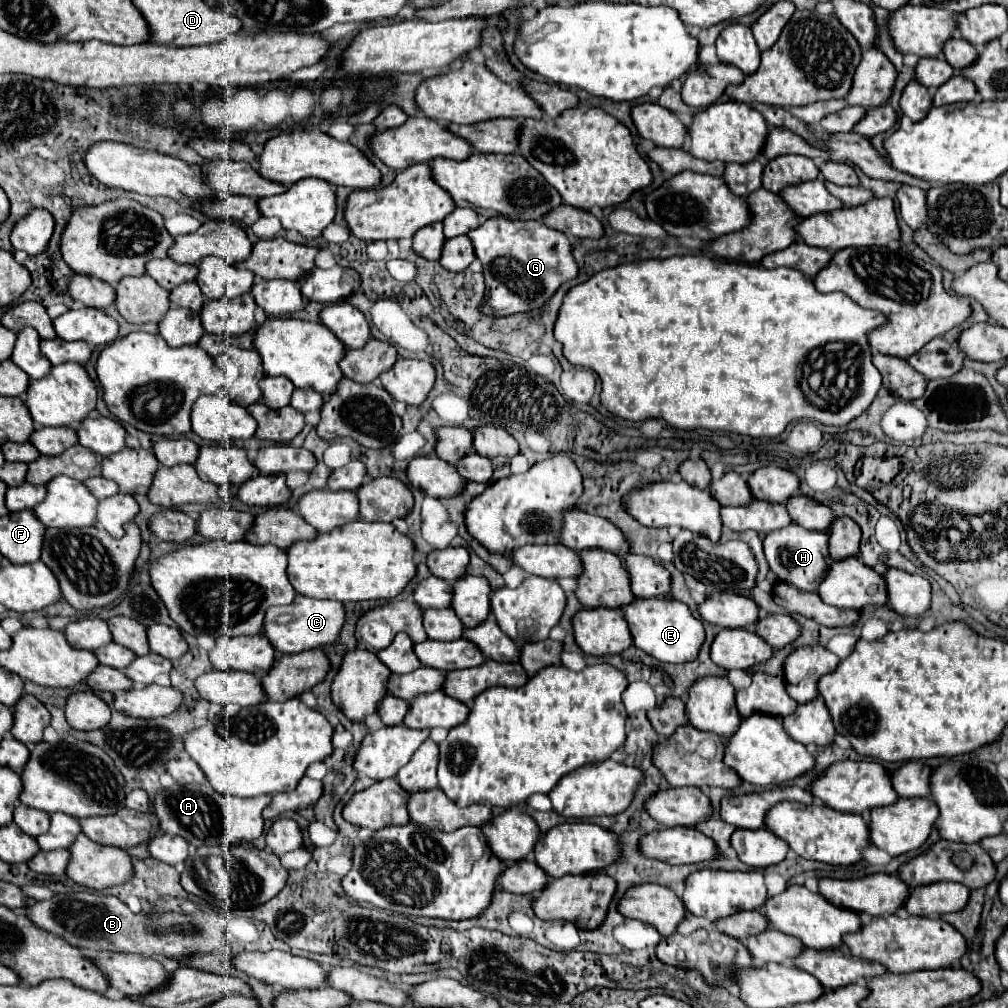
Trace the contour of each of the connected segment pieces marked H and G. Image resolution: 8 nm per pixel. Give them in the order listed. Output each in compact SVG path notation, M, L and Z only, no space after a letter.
M795 523L767 533L763 539L763 551L771 571L779 581L793 583L805 591L815 591L815 587L819 585L819 579L823 579L823 575L827 573L827 567L833 563L831 557L827 555L827 533L807 531Z
M491 217L475 231L469 231L469 239L473 241L477 259L483 263L485 275L487 297L479 311L489 317L507 317L541 309L565 281L579 275L567 235L539 221Z

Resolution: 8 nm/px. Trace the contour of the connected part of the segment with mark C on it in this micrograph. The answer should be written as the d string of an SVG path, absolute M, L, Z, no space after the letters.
M297 595L291 605L267 609L263 621L263 635L269 639L269 643L277 653L299 653L333 643L339 637L343 623L345 623L345 609L339 601Z

